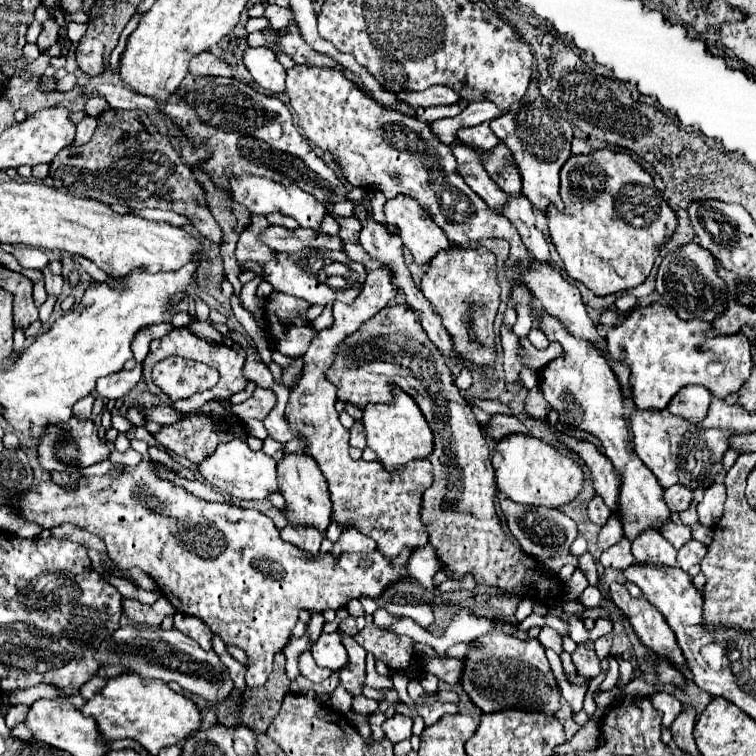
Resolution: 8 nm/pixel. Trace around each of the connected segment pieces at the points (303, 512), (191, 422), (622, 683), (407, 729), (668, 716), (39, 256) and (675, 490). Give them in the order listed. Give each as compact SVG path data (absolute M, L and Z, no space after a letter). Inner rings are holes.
M287 454L277 464L277 486L285 498L283 516L291 526L311 526L325 534L325 528L331 524L331 498L327 490L327 480L323 478L319 466L307 454Z
M189 416L177 424L163 426L155 438L171 452L185 456L191 462L201 462L219 442L229 442L229 438L247 440L241 426L235 422L215 422L207 416ZM229 430L235 432L229 432Z
M620 655L615 656L619 663L620 676L617 687L624 688L633 679L633 667L630 662L625 661Z
M395 714L393 718L385 720L381 724L383 732L387 734L387 738L395 744L395 742L401 742L405 738L411 738L411 724L413 720L409 716L403 716L403 714Z
M653 694L653 696L651 696L651 702L653 702L653 706L655 706L657 710L663 712L663 726L665 726L665 728L669 728L671 722L673 722L673 720L679 716L679 712L683 710L681 702L679 702L675 696L671 696L671 694Z
M15 246L15 250L11 252L17 262L23 266L23 268L33 268L33 270L41 270L49 260L45 256L43 250L39 248L29 248L29 246Z
M671 486L671 488L667 488L663 492L663 498L665 498L669 510L679 514L679 512L689 508L689 504L693 500L693 492L689 488L685 488L685 486Z

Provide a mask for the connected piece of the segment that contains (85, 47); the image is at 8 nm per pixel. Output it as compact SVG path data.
M83 37L79 42L79 48L75 50L79 68L89 76L99 76L105 70L103 64L103 43L98 39Z

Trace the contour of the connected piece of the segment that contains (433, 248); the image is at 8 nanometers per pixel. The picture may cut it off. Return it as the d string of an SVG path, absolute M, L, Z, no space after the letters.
M393 198L393 200L387 200L385 216L387 216L389 224L395 224L399 228L399 238L403 240L403 246L411 250L413 260L417 264L429 264L439 250L447 250L447 248L455 246L455 242L451 242L447 238L447 234L431 220L431 216L427 216L427 212L413 198Z

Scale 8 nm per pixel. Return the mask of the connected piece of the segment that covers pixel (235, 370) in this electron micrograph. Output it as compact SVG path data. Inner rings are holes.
M173 328L167 336L163 336L163 338L151 342L149 354L147 354L147 358L143 360L143 378L145 378L147 390L149 390L151 394L157 394L157 396L163 400L163 406L171 406L171 408L175 408L175 410L179 410L179 412L191 412L191 410L201 408L201 406L203 406L205 402L209 402L209 400L227 400L229 396L233 396L233 394L237 394L239 390L243 390L245 384L247 384L247 380L245 380L245 376L243 376L243 364L245 364L245 350L233 350L233 348L229 348L229 346L225 346L225 344L211 344L211 342L207 342L207 340L197 338L189 328ZM171 354L213 366L213 368L219 372L219 382L217 382L211 390L193 394L193 396L183 398L183 400L177 400L177 402L171 402L169 398L165 398L165 396L159 392L159 388L157 388L157 386L153 384L153 380L151 380L151 368L153 368L159 360L163 360L163 358L167 358L167 356L171 356Z

